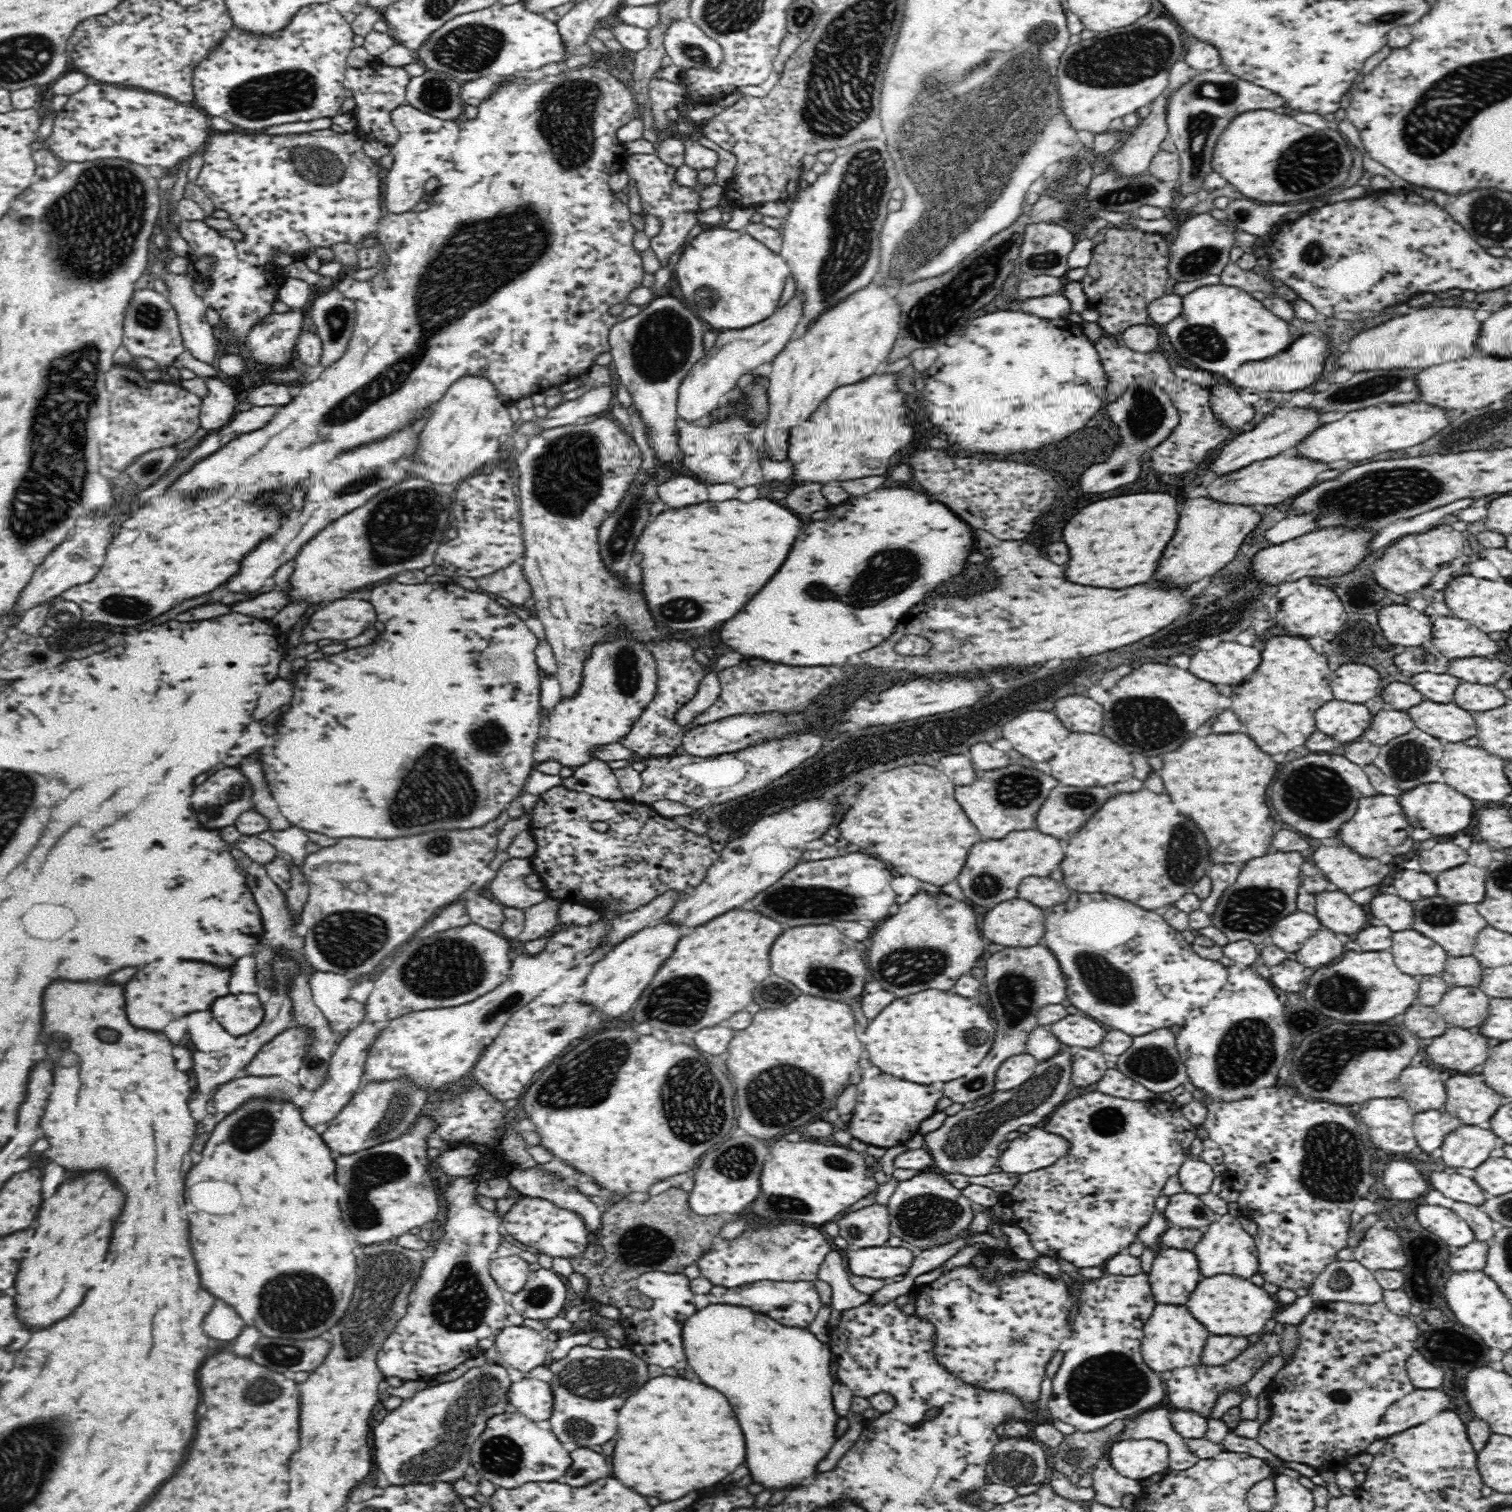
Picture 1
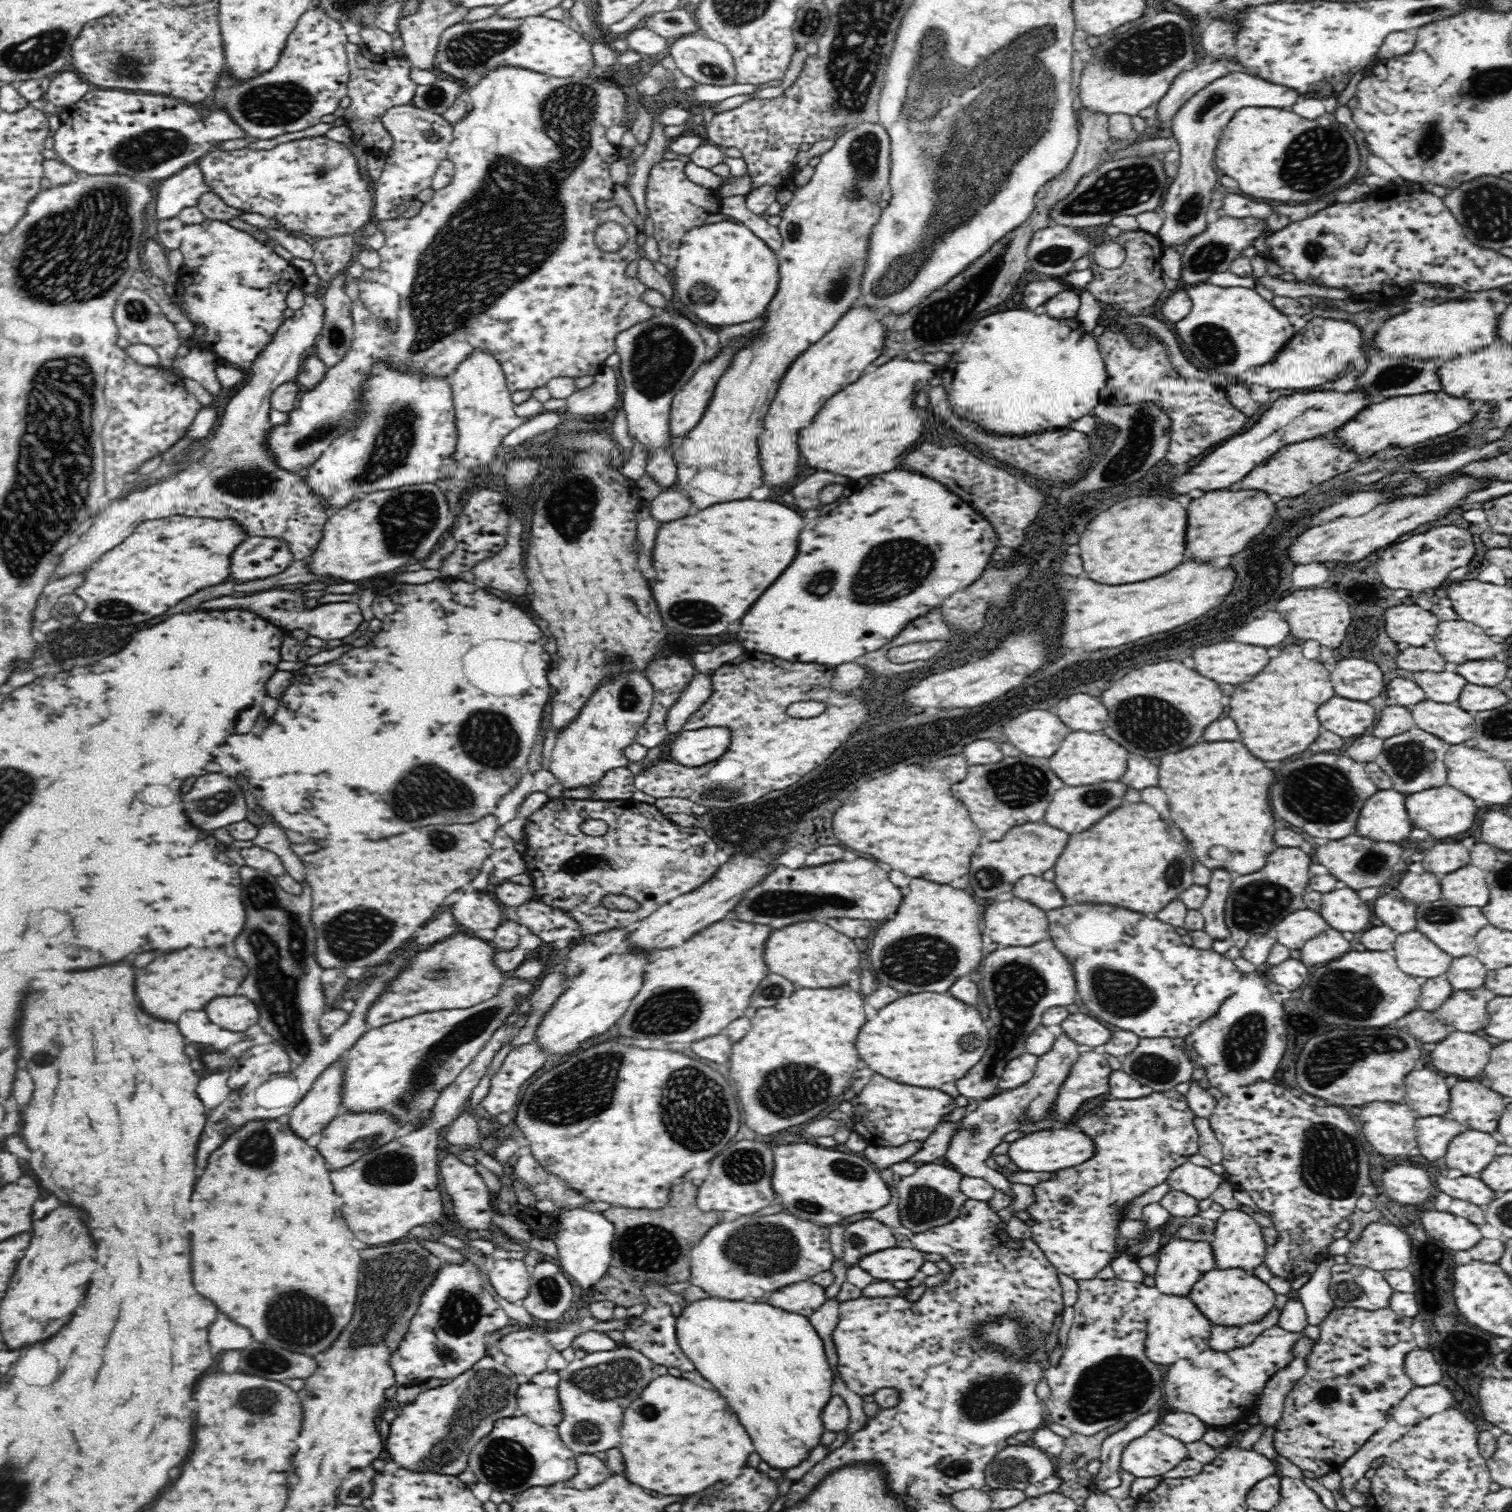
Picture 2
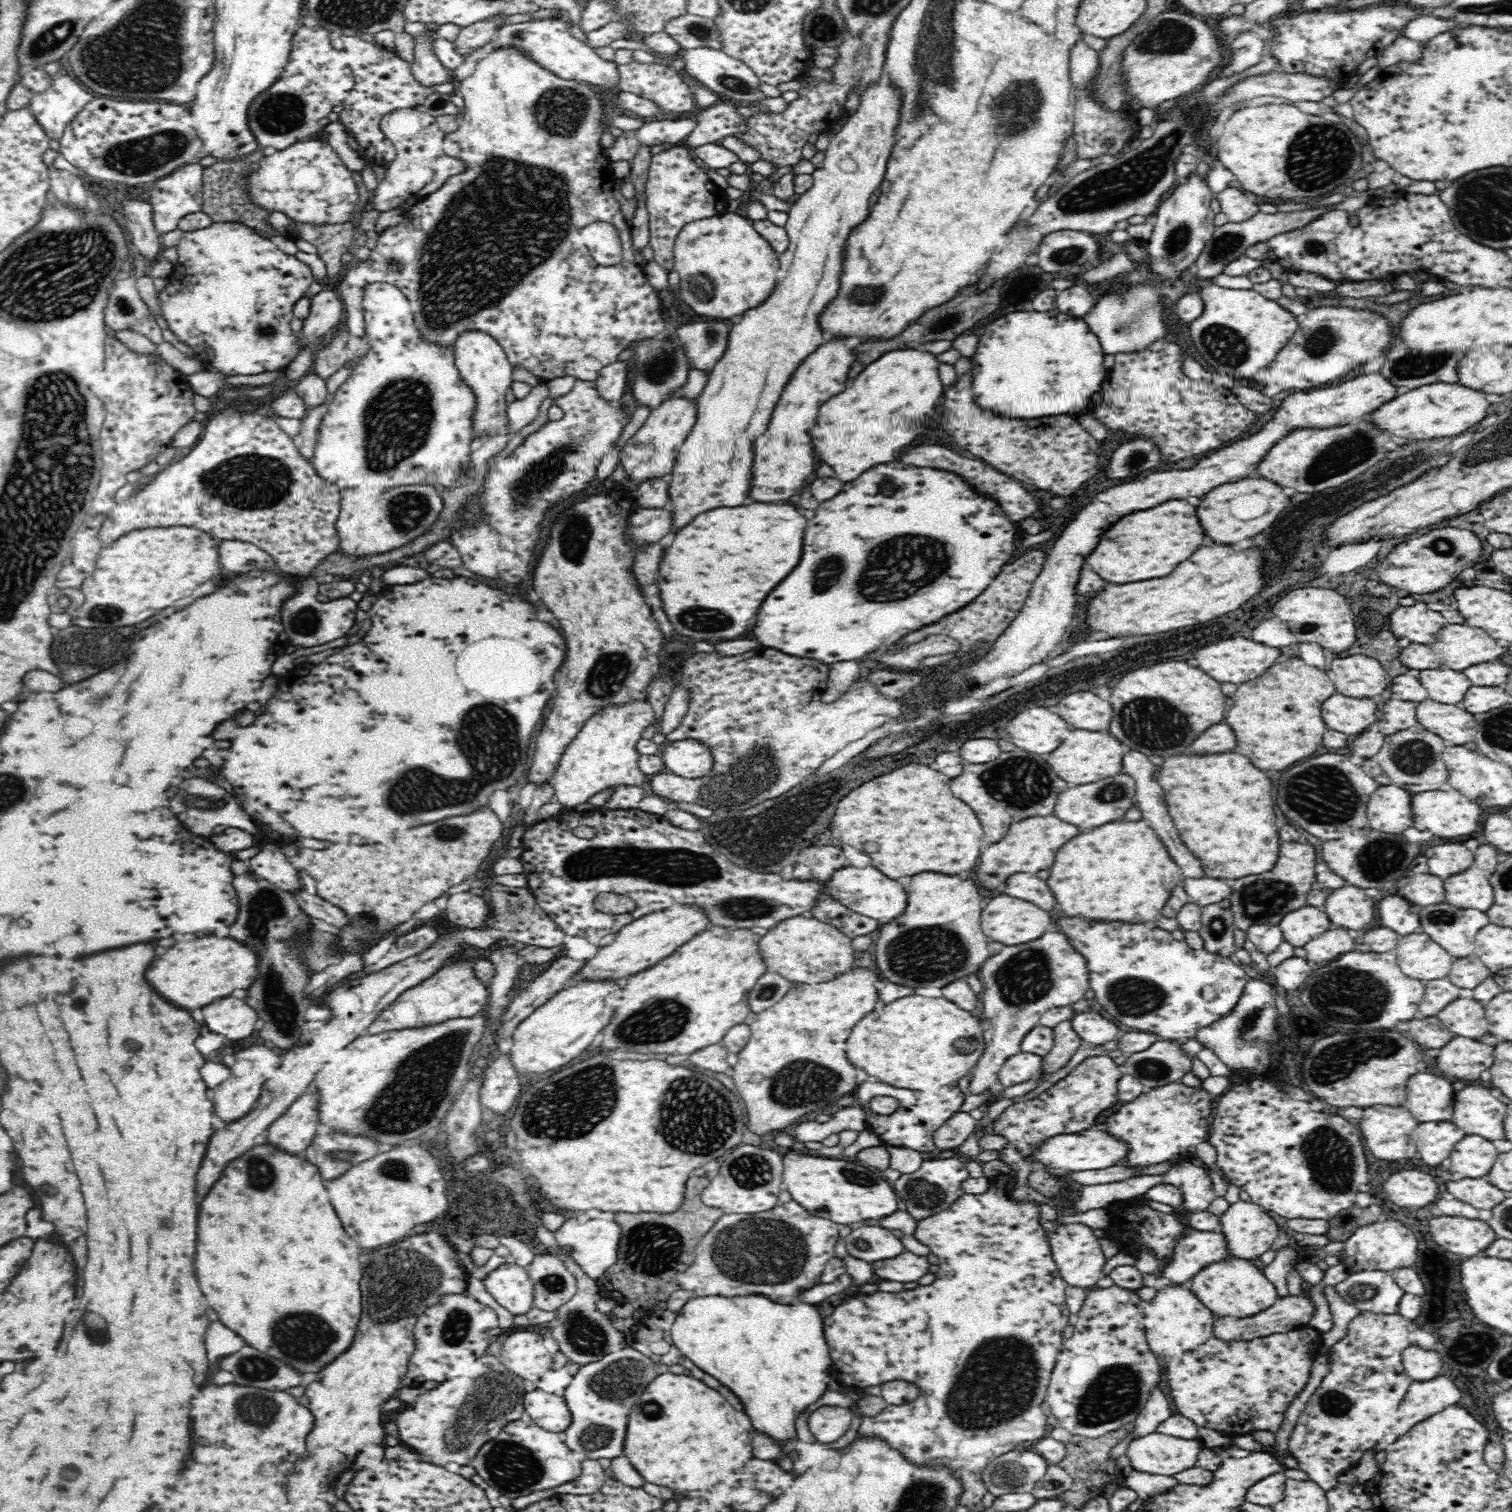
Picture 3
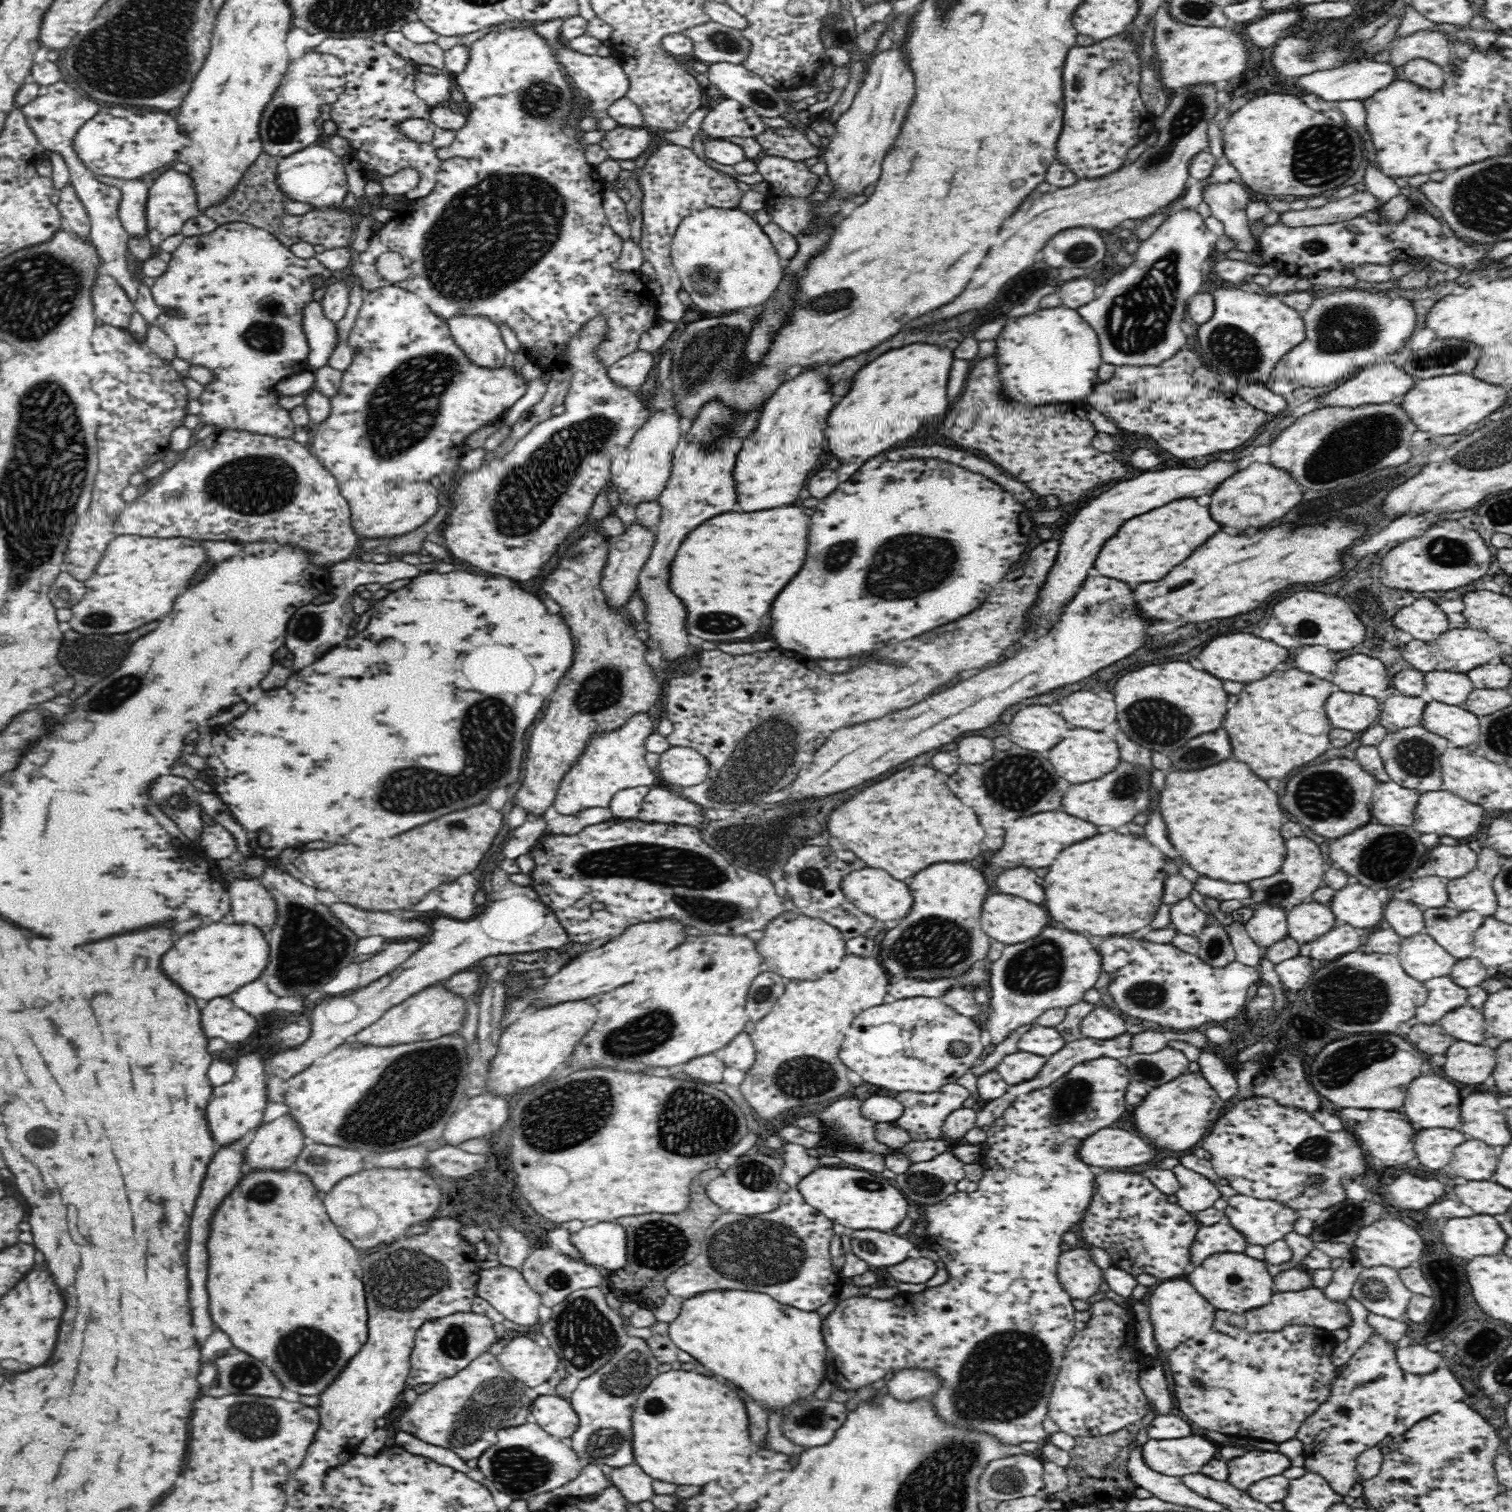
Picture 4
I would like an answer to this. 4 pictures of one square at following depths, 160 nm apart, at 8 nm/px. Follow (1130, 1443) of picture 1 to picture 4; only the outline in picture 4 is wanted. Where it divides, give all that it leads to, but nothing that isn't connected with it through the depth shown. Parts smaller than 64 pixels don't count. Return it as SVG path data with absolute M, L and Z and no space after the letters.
M1192 1434L1168 1440L1149 1439L1140 1451L1148 1468L1171 1478L1198 1472L1208 1460L1219 1455L1218 1448L1210 1439Z

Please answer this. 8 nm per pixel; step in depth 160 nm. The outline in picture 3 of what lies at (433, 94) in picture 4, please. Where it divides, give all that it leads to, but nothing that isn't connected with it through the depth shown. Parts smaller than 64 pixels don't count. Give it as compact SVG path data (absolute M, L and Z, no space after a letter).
M435 22L424 23L424 32L420 36L412 36L414 60L410 63L411 71L417 82L429 89L432 84L448 82L449 69L433 51L440 25Z

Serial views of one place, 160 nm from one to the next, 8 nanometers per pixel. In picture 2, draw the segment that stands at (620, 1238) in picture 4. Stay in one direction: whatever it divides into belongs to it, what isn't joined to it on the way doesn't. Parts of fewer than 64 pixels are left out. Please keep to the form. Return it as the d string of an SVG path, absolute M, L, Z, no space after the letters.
M577 1207L560 1211L560 1234L553 1238L558 1247L560 1265L576 1281L582 1294L590 1294L592 1288L605 1276L612 1255L615 1227L596 1209Z

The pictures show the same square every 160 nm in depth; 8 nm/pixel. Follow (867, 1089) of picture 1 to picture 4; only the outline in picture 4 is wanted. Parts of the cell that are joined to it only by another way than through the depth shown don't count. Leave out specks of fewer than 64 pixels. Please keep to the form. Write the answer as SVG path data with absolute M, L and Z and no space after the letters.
M948 1084L948 1086L942 1086L938 1092L934 1094L916 1094L916 1092L886 1092L886 1090L878 1090L876 1092L878 1096L892 1096L896 1098L898 1102L904 1104L904 1110L902 1116L898 1120L894 1120L892 1125L902 1128L902 1130L908 1132L910 1140L908 1141L929 1141L936 1140L942 1137L942 1126L946 1117L952 1114L954 1110L958 1110L963 1107L963 1102L970 1096L968 1089L962 1085Z

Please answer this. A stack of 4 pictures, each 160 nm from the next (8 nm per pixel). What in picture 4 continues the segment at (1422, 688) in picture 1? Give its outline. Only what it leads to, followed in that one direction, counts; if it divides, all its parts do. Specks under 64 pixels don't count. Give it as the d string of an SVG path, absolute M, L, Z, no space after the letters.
M1435 670L1424 673L1425 690L1434 701L1462 706L1475 689L1467 673Z

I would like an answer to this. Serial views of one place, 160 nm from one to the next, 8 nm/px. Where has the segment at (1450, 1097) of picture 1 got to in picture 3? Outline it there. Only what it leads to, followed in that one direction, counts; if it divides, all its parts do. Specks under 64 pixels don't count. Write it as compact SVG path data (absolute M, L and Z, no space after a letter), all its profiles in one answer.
M1466 1086L1456 1091L1450 1121L1467 1135L1476 1134L1486 1140L1504 1136L1506 1104L1494 1098L1484 1086Z

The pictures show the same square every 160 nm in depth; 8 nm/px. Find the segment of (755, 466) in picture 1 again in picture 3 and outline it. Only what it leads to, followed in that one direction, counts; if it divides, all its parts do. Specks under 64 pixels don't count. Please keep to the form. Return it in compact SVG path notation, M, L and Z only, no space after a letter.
M881 76L881 79L877 83L870 85L862 94L860 94L860 106L858 110L848 116L848 120L842 129L837 132L830 139L828 148L823 152L824 158L822 166L814 167L814 171L810 174L813 178L813 183L809 189L804 193L797 194L793 198L788 210L786 210L787 221L784 224L786 229L789 245L784 252L778 254L779 259L779 272L777 274L777 284L774 288L774 294L766 299L764 304L757 306L756 308L750 309L750 312L746 312L742 316L742 320L738 324L731 325L731 330L728 334L728 342L722 358L716 362L714 368L711 370L709 375L709 381L707 382L704 391L697 398L697 419L695 425L691 428L690 434L685 438L682 444L682 448L677 452L676 462L672 472L670 474L669 482L669 495L670 495L670 506L672 508L671 514L674 514L674 526L676 528L684 528L686 524L690 524L698 514L706 512L706 510L712 510L712 508L720 508L720 506L742 506L750 494L750 484L752 484L752 462L754 460L754 439L760 436L763 432L766 432L768 428L773 410L784 391L784 387L790 377L794 374L798 365L809 355L812 354L826 339L820 325L821 314L828 308L828 305L833 301L833 298L838 295L840 290L840 278L844 274L844 260L846 260L845 246L850 236L850 233L859 224L862 224L862 220L866 220L866 216L870 214L870 204L868 204L868 198L872 196L872 192L880 186L880 182L884 180L886 176L886 164L888 164L888 158L890 158L890 152L894 148L894 132L896 132L896 126L900 121L900 93L890 85L890 79L887 76Z

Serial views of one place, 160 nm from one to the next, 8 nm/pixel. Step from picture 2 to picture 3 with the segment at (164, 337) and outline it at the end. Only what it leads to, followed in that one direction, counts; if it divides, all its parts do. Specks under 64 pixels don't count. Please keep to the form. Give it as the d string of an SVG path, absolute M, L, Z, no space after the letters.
M132 276L122 278L110 290L105 308L106 327L115 331L142 333L154 344L164 342L162 328L136 287Z

